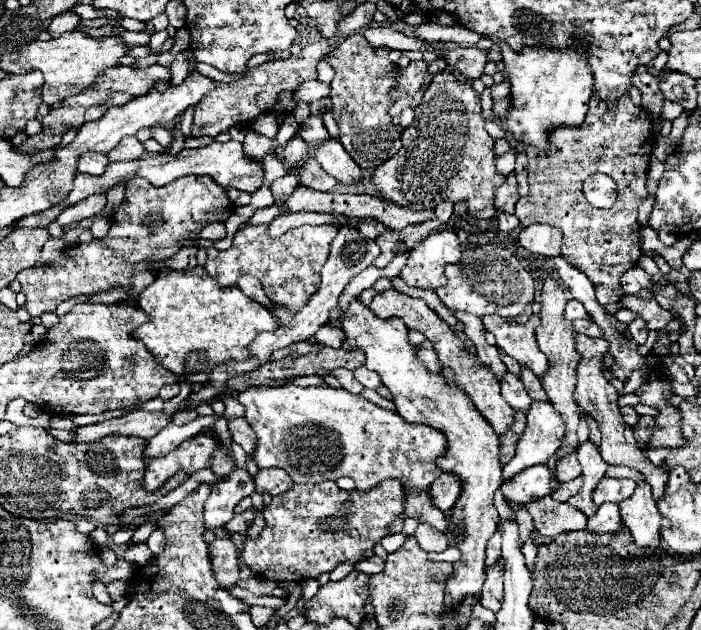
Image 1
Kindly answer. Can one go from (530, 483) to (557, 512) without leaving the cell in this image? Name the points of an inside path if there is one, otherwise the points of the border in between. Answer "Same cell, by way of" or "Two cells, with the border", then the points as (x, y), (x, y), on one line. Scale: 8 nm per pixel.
Two cells, with the border (523, 507), (524, 505), (526, 505), (526, 503), (537, 501), (538, 499), (549, 496)

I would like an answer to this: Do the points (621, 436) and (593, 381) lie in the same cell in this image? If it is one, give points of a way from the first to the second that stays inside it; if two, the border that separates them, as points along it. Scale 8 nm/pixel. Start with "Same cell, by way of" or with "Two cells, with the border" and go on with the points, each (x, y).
Same cell, by way of (606, 411)

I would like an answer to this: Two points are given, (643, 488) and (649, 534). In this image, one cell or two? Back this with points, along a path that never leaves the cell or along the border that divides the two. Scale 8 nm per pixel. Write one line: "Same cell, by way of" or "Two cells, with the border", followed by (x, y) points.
Same cell, by way of (638, 512)

